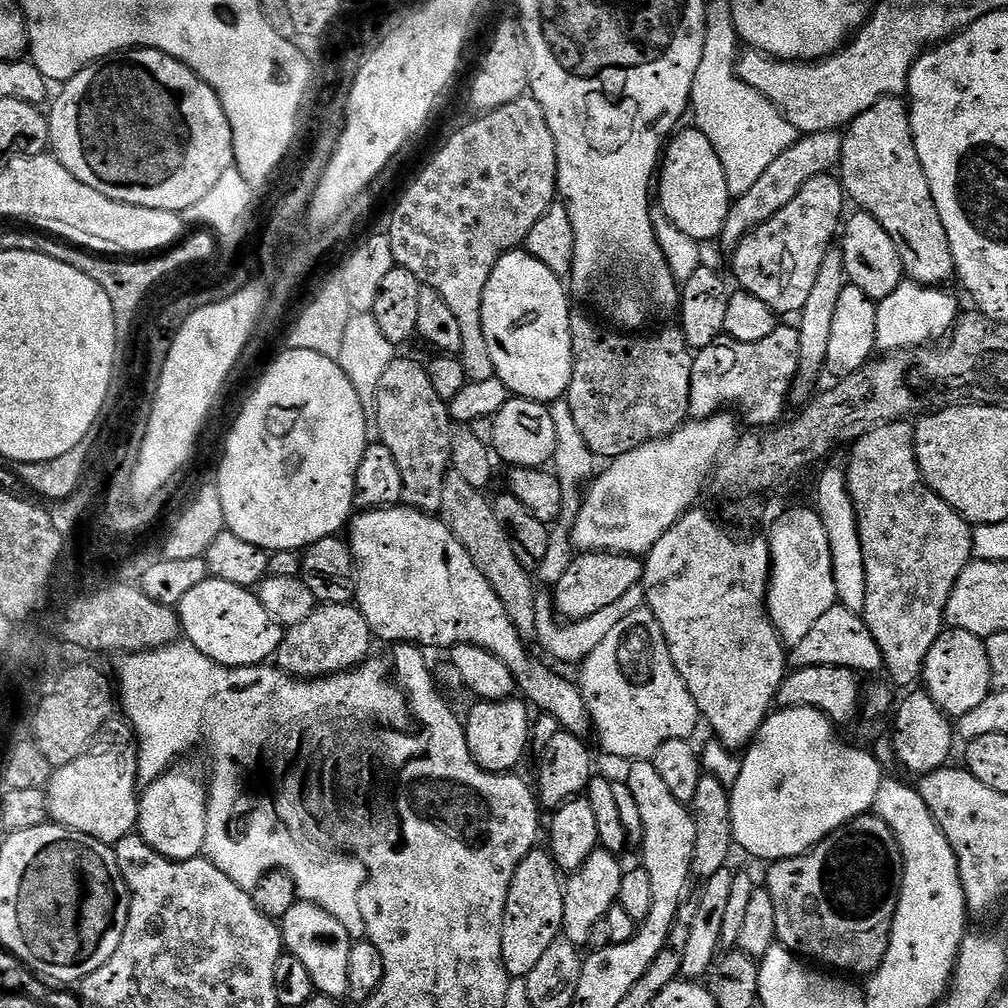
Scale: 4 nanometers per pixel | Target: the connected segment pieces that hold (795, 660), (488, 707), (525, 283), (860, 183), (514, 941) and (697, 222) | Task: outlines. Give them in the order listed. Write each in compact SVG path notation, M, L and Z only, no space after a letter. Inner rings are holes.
M836 603L833 608L826 610L822 618L818 618L818 626L802 638L802 642L791 645L790 664L793 669L806 666L838 666L850 668L857 674L864 672L880 672L884 667L882 650L878 650L878 642L874 642L874 634L866 626L863 615L846 610Z
M520 698L482 700L473 705L468 712L468 720L466 716L463 721L463 726L466 746L470 746L474 762L488 772L515 773L519 769L516 767L523 762L524 755L530 749L534 716L529 705Z
M526 250L507 252L494 266L494 274L490 274L490 282L486 282L486 290L482 294L482 330L486 334L486 346L490 346L490 358L494 358L494 370L513 397L525 396L527 400L539 400L541 402L553 402L561 399L567 393L572 381L572 318L573 309L568 309L568 296L566 284L561 277L554 274L554 270L549 270L547 266L542 266L538 258L534 258Z
M883 96L848 125L843 137L838 176L851 203L853 200L857 209L878 218L886 234L894 238L907 279L929 286L947 285L947 280L956 276L956 263L926 170L914 146L909 105L899 96Z
M533 850L522 858L514 878L510 882L510 890L506 898L506 910L504 911L504 921L502 922L502 958L508 971L509 977L527 978L530 970L538 966L542 959L542 954L550 950L550 946L555 940L561 939L564 927L564 884L562 883L562 873L552 860L551 851Z
M689 126L688 129L677 131L669 139L662 153L662 167L658 172L658 196L660 192L660 208L663 219L669 220L682 234L690 234L690 238L707 242L715 241L720 231L726 226L728 211L732 208L733 197L728 193L726 186L726 174L714 146L710 146L710 138L702 134L699 128Z

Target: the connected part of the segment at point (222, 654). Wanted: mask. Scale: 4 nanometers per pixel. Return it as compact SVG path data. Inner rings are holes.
M215 578L201 582L194 586L194 590L188 591L178 611L187 643L202 650L206 658L223 668L254 668L257 664L271 661L285 633L285 629L274 622L270 614L266 614L266 606L262 606L255 591Z

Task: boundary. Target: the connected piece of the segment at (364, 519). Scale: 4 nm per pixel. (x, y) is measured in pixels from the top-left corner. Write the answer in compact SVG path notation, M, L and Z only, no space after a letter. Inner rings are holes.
M397 506L395 508L370 508L361 511L359 514L353 515L350 523L346 528L346 539L348 545L352 547L352 553L356 559L356 598L355 603L360 609L360 613L366 618L366 622L372 628L372 635L377 641L385 640L389 646L397 644L414 644L421 649L428 648L444 648L450 650L459 644L469 644L470 646L482 646L486 650L490 650L490 654L494 654L494 658L499 658L501 662L506 662L506 666L514 674L517 689L522 693L523 699L527 701L533 709L539 710L545 716L553 716L558 718L561 729L575 736L587 737L587 732L593 731L592 715L586 706L584 696L580 692L579 687L575 683L572 684L568 680L563 680L558 673L552 668L547 668L540 660L531 660L528 657L528 648L525 637L514 626L514 622L510 622L510 614L506 612L506 606L502 604L502 598L498 598L498 594L494 592L494 586L490 586L490 582L482 574L482 570L478 570L478 566L474 566L474 558L470 558L470 554L466 550L466 546L462 546L462 542L458 542L458 538L448 529L447 524L439 515L420 512L416 508L407 506Z

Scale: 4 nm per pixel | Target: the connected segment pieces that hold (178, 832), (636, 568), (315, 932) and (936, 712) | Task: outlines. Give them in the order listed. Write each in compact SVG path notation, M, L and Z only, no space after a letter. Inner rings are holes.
M173 771L167 776L159 776L155 782L143 789L140 797L140 816L136 819L136 827L140 837L151 848L158 850L171 860L195 860L204 851L206 834L208 833L208 797L210 788L192 772Z
M585 552L573 555L570 564L559 574L554 608L565 621L588 620L598 610L606 610L610 602L618 602L626 590L637 587L644 578L644 560L634 556Z
M297 902L290 906L290 910L283 918L282 935L284 948L291 956L298 958L302 966L306 966L306 971L310 974L319 995L337 998L348 996L350 950L354 938L348 933L346 926L342 926L342 922L338 922L329 912L318 906Z
M927 690L912 692L904 701L897 703L894 708L894 721L896 729L890 735L890 743L895 759L910 771L916 772L917 777L925 776L945 767L952 756L952 740L954 741L953 721L930 698Z

